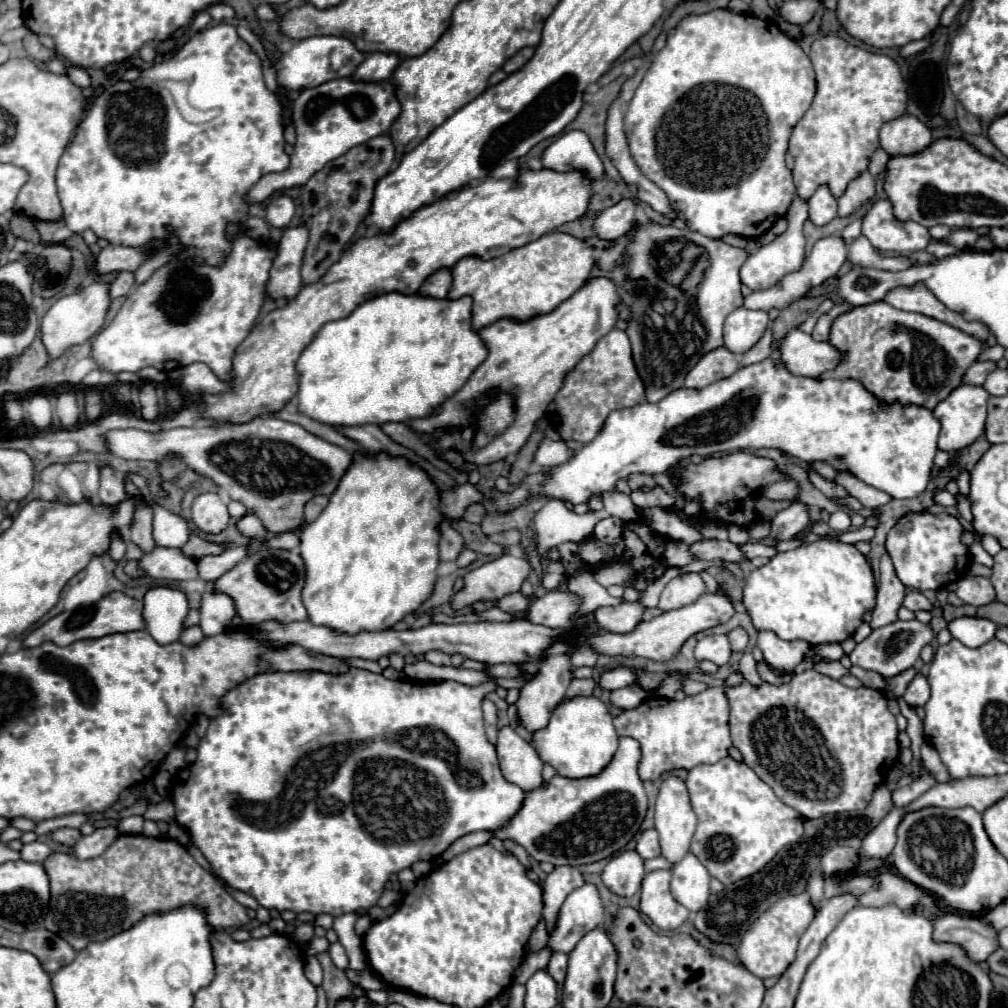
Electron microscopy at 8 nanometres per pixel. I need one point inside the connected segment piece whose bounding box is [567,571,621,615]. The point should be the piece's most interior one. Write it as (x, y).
(594, 595)

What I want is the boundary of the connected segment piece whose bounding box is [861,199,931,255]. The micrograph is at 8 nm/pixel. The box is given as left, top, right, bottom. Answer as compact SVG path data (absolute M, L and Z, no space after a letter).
M877 199L871 203L861 223L863 235L879 251L895 251L909 255L913 251L923 251L929 243L929 231L915 221L899 221L893 215L891 203L887 199Z

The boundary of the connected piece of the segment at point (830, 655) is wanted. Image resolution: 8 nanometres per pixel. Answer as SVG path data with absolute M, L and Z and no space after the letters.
M833 643L833 645L819 645L817 653L823 655L825 659L841 659L845 655L843 649L841 649L841 645L837 645L837 643Z

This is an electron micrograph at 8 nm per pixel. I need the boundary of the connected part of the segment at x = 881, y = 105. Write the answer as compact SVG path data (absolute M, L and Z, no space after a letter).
M837 35L815 39L811 51L817 93L809 111L791 133L789 151L795 157L793 181L803 199L809 199L823 183L839 197L847 181L867 169L871 153L879 147L879 125L905 113L907 93L899 67L887 55L853 47Z

